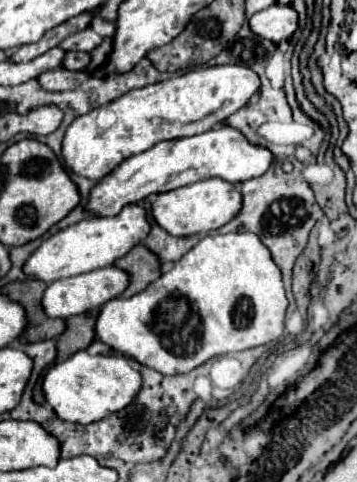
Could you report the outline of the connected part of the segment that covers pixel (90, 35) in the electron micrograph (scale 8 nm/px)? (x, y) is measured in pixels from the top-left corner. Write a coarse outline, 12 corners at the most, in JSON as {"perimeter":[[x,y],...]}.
{"perimeter":[[91,28],[67,36],[59,48],[91,52],[101,44]]}

